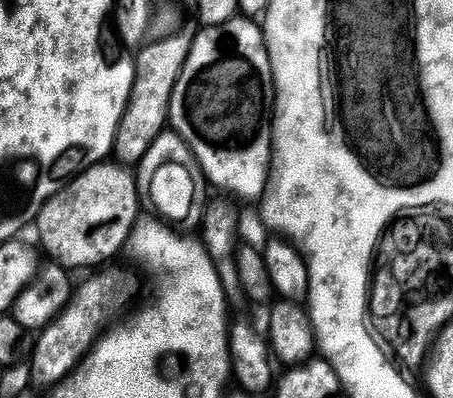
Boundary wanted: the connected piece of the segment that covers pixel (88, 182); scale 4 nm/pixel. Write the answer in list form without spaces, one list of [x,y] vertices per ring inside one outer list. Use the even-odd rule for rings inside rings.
[[[116,161],[95,163],[93,167],[84,168],[75,178],[69,187],[61,186],[56,196],[46,201],[46,205],[36,216],[34,230],[40,234],[40,243],[44,246],[45,253],[49,255],[47,258],[51,262],[69,269],[96,266],[99,268],[104,265],[99,263],[114,258],[127,245],[132,233],[134,235],[137,230],[136,217],[140,213],[140,206],[142,207],[140,189],[136,186],[135,174],[127,166]]]

